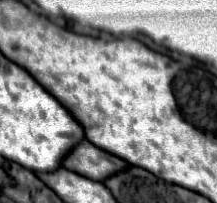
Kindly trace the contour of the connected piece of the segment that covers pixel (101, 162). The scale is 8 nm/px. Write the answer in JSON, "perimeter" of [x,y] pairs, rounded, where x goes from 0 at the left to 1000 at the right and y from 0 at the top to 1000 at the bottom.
{"perimeter":[[[378,685],[286,783],[286,823],[323,833],[359,862],[387,862],[406,882],[470,892],[470,882],[488,882],[488,862],[525,862],[525,842],[562,842],[562,823],[581,823],[581,793],[562,793],[562,783],[525,773],[516,754]]]}

